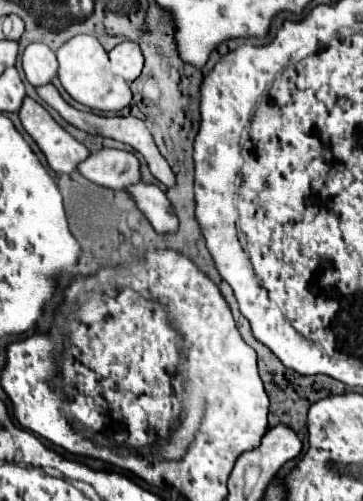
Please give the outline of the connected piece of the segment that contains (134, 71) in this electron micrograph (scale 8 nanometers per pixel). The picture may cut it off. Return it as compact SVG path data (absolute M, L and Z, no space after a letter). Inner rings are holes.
M132 40L118 44L116 48L110 50L110 62L112 62L114 74L122 76L126 82L136 80L142 72L142 64L144 64L140 44L132 42Z

